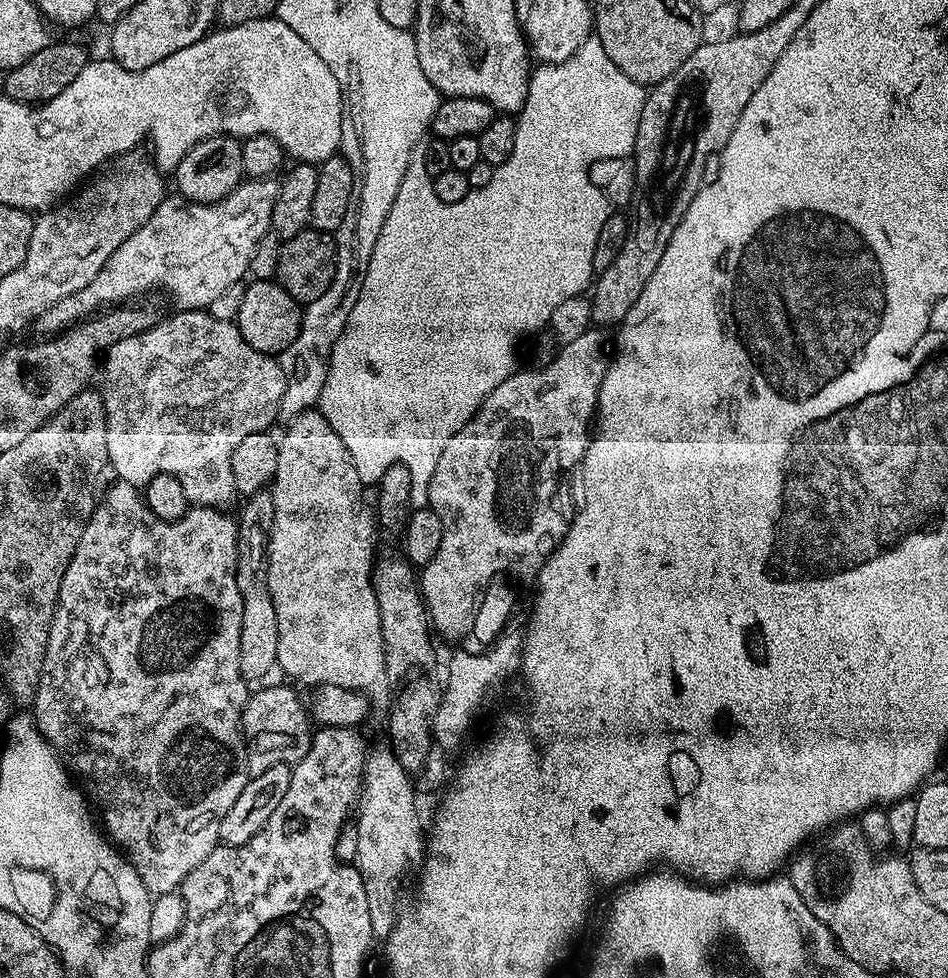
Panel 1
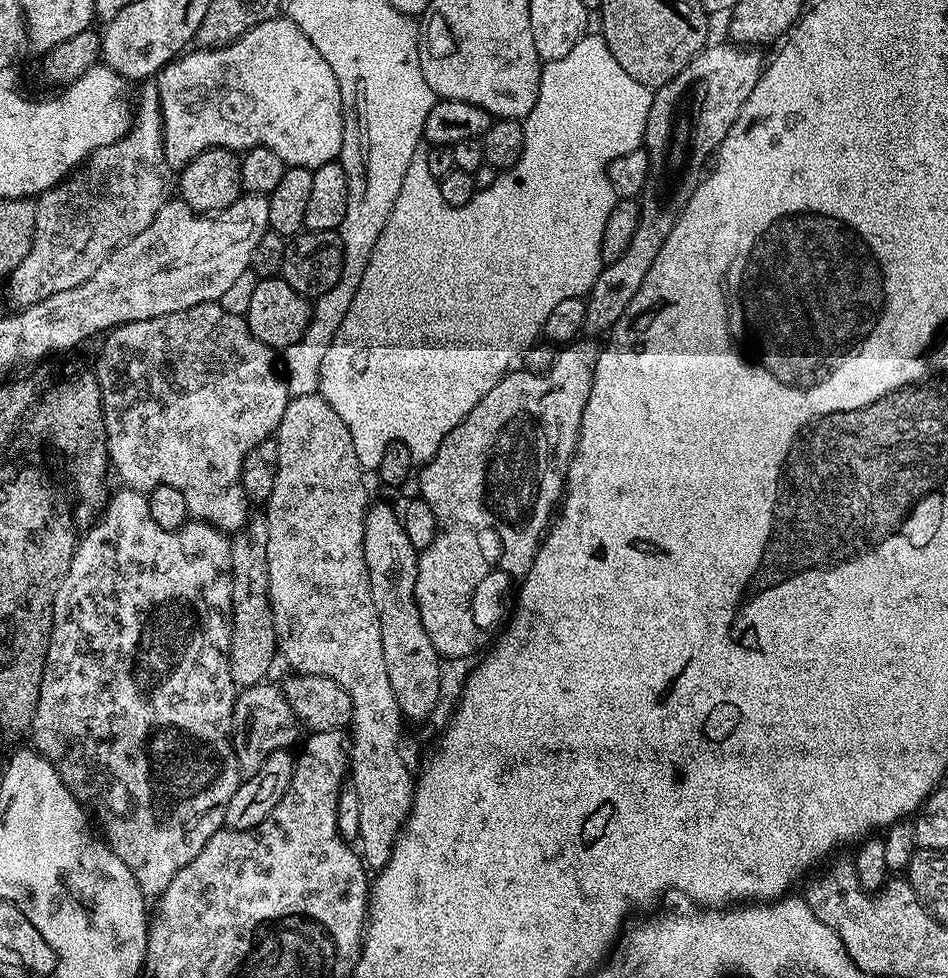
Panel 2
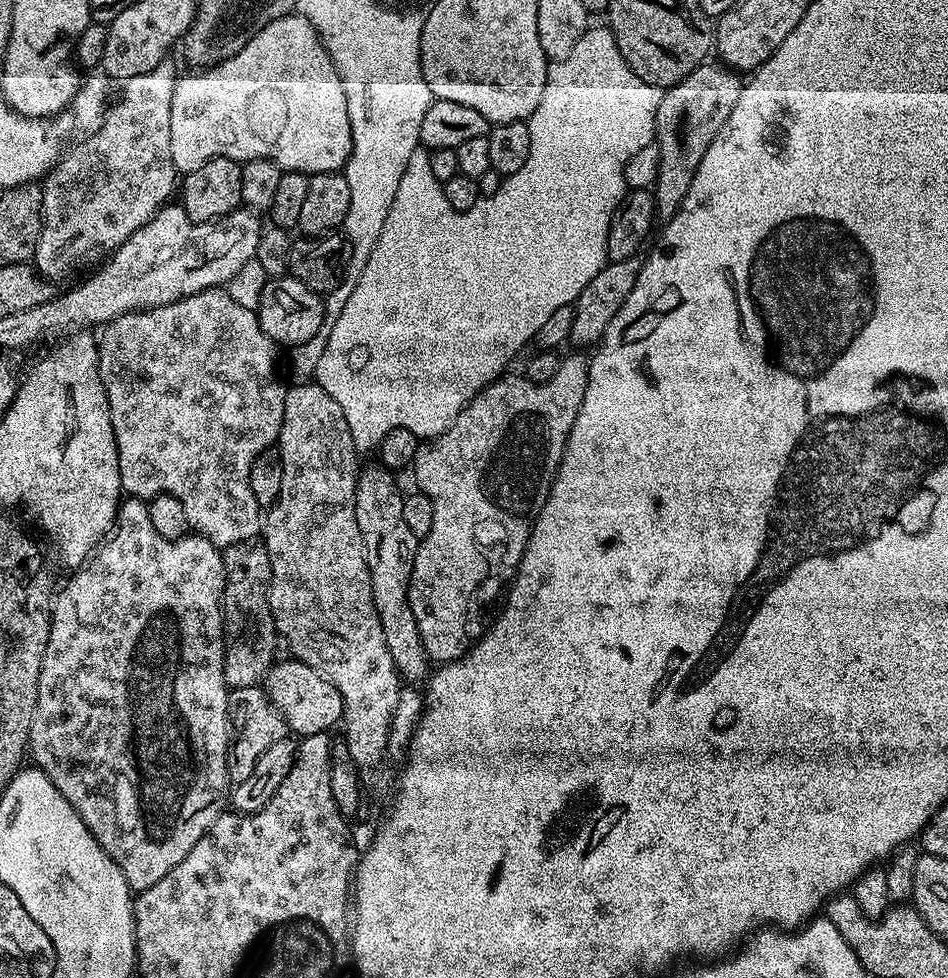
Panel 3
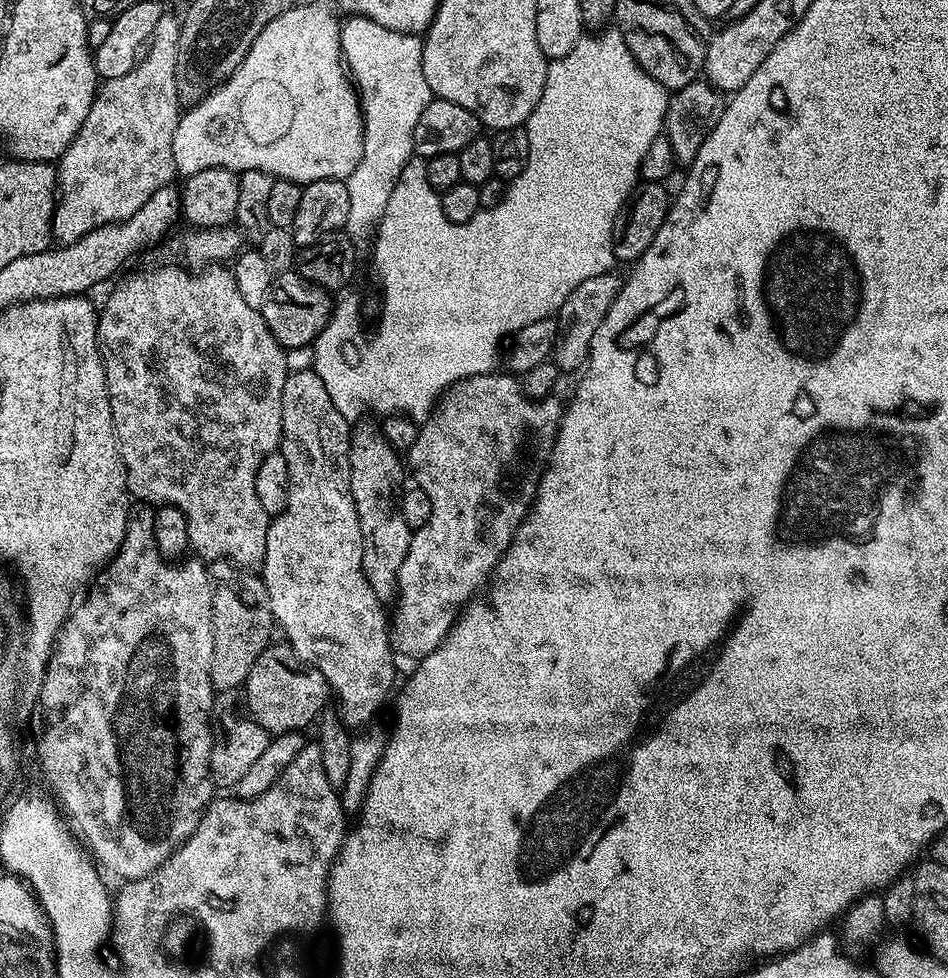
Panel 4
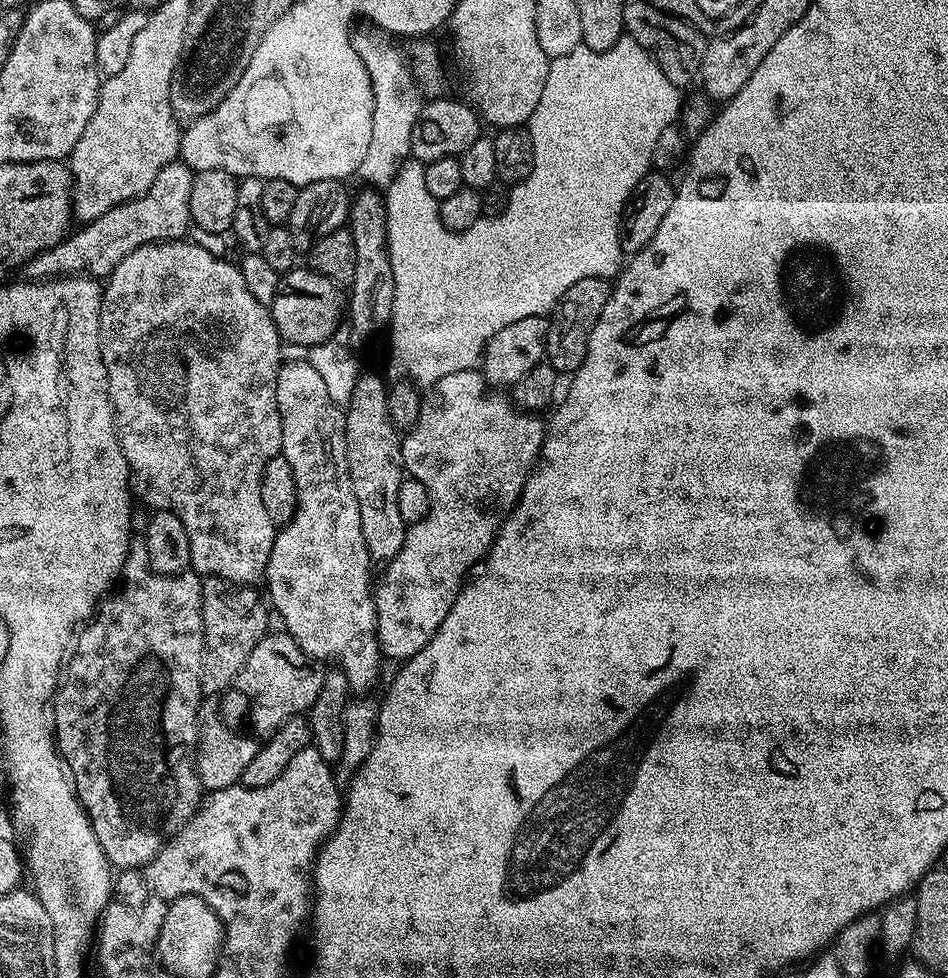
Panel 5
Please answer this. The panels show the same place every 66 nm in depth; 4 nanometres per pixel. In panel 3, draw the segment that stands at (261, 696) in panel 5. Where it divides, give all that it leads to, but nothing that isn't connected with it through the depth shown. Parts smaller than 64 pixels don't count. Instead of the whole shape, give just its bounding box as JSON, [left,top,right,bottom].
[266,658,344,738]

